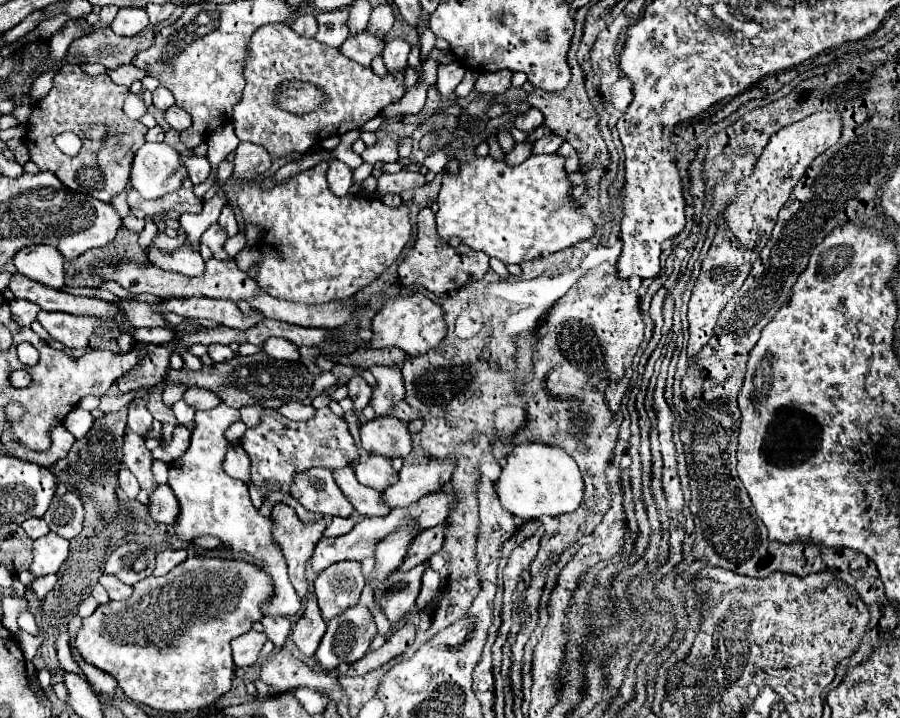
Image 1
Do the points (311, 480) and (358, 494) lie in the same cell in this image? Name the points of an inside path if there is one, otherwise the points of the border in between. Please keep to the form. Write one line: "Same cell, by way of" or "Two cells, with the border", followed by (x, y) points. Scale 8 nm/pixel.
Two cells, with the border (333, 471), (335, 480), (337, 481), (339, 488), (341, 488), (343, 494), (347, 496), (349, 502), (351, 502), (351, 504), (356, 508), (356, 511)

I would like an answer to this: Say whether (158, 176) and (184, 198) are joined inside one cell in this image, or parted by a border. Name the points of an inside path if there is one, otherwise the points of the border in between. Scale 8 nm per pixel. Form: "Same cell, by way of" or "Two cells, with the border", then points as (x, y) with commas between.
Two cells, with the border (129, 187), (135, 188), (143, 198), (156, 200), (176, 192), (181, 188), (183, 182), (188, 179)

